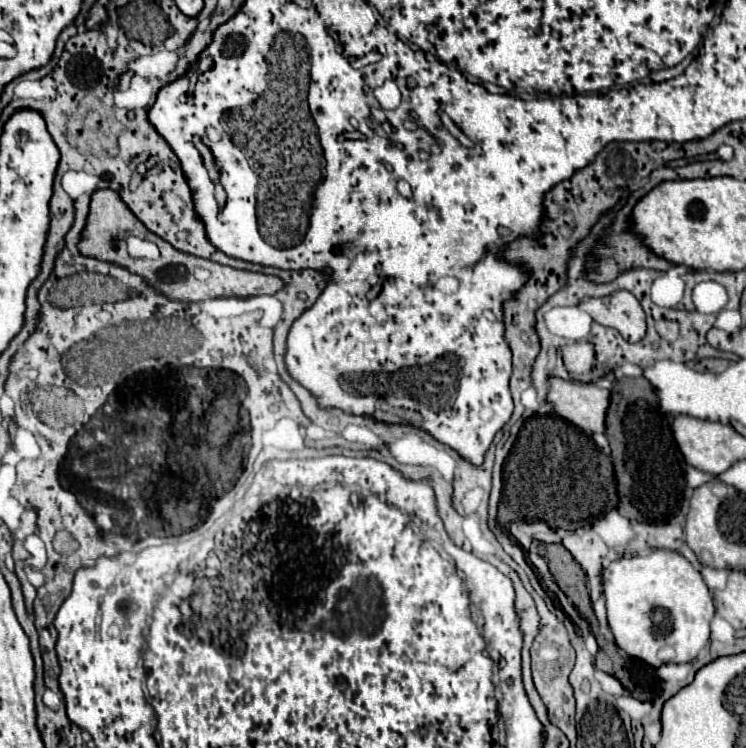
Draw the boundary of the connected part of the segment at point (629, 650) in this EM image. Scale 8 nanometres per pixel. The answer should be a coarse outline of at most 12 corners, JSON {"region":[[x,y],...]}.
{"region":[[674,550],[602,568],[616,646],[650,666],[708,646],[714,602]]}

